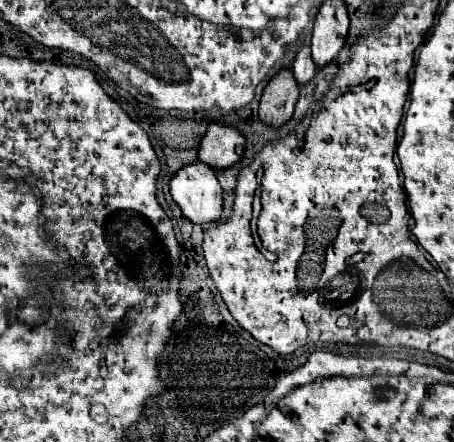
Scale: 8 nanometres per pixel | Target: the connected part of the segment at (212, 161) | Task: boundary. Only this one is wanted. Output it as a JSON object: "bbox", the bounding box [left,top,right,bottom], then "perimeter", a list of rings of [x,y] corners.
{"bbox":[198,125,246,171],"perimeter":[[[210,125],[208,133],[204,135],[198,151],[198,159],[208,163],[212,169],[222,171],[234,167],[244,155],[246,139],[232,127]]]}

